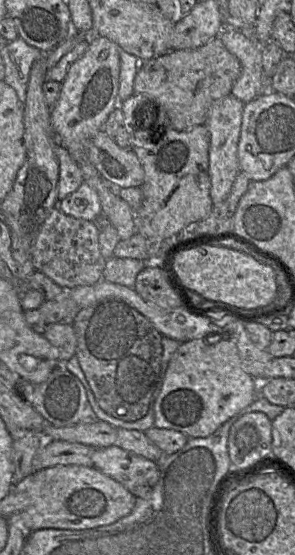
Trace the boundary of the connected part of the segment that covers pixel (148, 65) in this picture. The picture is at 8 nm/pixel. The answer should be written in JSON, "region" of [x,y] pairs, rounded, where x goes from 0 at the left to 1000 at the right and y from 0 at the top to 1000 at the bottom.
{"region":[[[746,67],[671,86],[583,90],[471,114],[481,119],[454,142],[454,166],[553,193],[600,236],[692,223],[722,184],[780,171],[817,133],[814,110],[766,88]]]}

